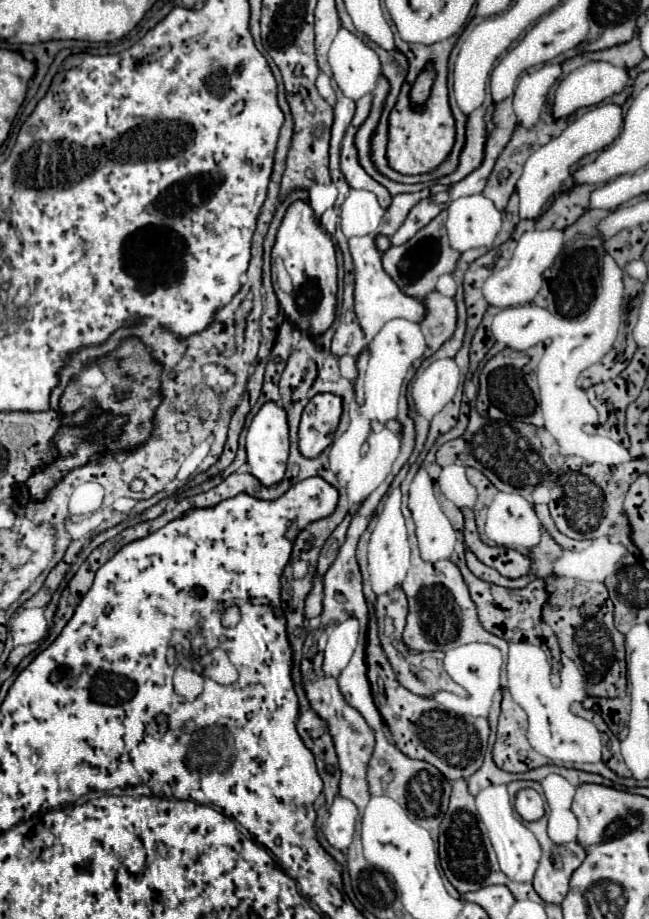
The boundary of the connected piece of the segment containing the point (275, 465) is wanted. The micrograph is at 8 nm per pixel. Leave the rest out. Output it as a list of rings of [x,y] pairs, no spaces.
[[[266,402],[258,414],[254,416],[248,434],[246,434],[246,452],[248,452],[248,464],[250,472],[264,484],[272,486],[284,478],[286,460],[288,460],[288,420],[286,410],[276,402]]]

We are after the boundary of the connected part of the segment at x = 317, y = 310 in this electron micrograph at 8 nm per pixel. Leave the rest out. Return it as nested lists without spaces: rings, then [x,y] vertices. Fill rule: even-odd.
[[[296,200],[286,210],[286,216],[278,228],[276,244],[272,248],[272,258],[280,258],[290,280],[292,292],[276,290],[280,306],[290,322],[294,322],[302,332],[318,336],[330,328],[334,322],[336,308],[336,252],[332,238],[314,220],[314,210],[308,202]]]

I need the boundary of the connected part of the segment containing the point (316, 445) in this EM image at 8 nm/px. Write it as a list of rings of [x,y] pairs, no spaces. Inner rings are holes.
[[[316,394],[302,412],[298,446],[300,454],[314,458],[332,444],[332,434],[340,422],[342,400],[334,394]]]

